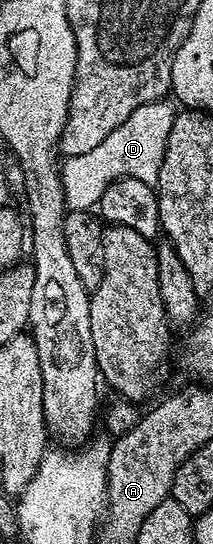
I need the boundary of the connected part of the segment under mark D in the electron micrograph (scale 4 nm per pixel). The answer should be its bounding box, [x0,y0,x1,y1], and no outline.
[60,101,175,211]

